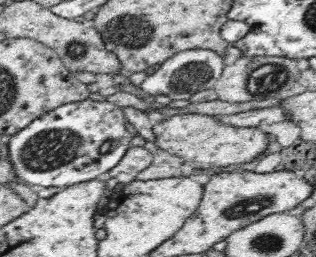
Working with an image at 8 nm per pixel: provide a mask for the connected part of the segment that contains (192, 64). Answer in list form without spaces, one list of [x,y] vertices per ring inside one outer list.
[[[185,50],[160,65],[159,70],[145,78],[140,88],[151,96],[169,96],[171,100],[187,100],[195,92],[215,89],[225,66],[223,58],[209,50]]]

